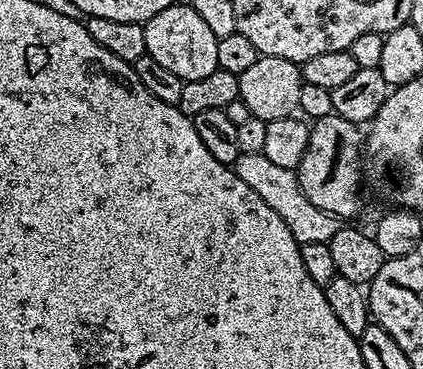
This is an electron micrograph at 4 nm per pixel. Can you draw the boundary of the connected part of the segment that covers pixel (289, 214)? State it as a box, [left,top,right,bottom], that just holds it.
[231,153,343,245]

